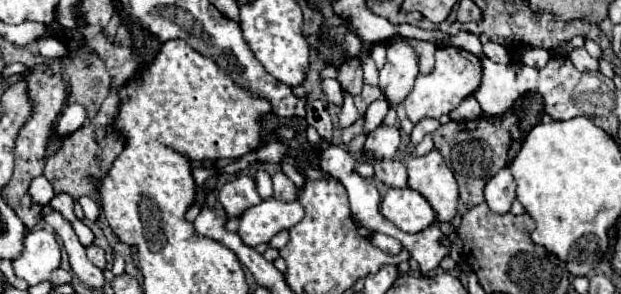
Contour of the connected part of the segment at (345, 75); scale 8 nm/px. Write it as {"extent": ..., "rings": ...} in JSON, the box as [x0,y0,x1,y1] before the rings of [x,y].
{"extent":[338,59,362,97],"rings":[[[354,59],[354,63],[344,63],[338,71],[338,83],[344,93],[350,93],[352,97],[360,95],[362,91],[362,65]]]}

